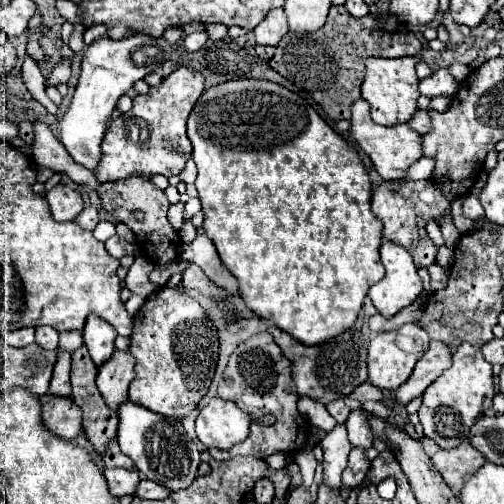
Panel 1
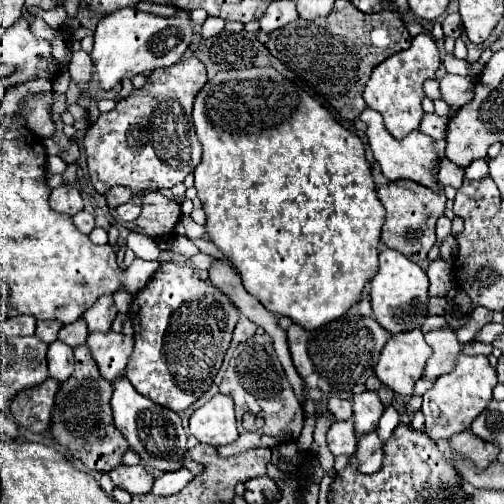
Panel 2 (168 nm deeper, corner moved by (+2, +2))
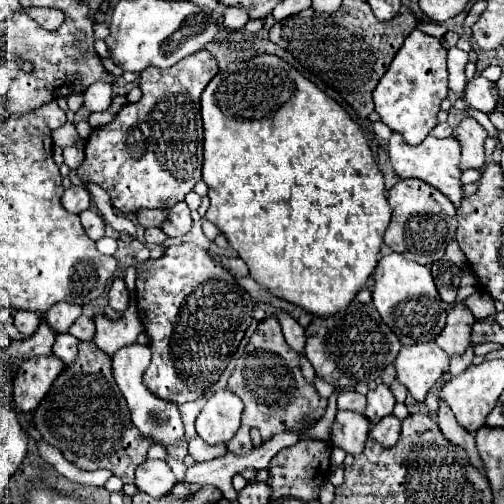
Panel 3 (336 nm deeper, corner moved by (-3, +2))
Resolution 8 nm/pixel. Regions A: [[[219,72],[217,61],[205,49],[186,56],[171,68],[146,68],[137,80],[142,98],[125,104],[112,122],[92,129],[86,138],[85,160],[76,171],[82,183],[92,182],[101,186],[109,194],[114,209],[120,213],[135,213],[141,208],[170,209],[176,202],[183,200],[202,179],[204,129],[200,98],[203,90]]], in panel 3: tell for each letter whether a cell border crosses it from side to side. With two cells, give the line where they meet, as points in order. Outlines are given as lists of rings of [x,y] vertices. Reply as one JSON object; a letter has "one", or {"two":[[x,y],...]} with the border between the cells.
{"A":"one"}

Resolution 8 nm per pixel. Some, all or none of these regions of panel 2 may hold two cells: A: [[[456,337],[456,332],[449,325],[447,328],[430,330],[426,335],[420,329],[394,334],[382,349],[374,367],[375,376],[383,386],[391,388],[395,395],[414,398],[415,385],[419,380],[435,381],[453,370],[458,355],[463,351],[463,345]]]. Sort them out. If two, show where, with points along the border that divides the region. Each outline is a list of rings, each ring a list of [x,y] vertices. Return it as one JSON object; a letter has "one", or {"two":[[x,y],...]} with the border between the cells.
{"A":{"two":[[425,335],[424,341],[432,349],[432,352],[425,363],[423,378]]}}

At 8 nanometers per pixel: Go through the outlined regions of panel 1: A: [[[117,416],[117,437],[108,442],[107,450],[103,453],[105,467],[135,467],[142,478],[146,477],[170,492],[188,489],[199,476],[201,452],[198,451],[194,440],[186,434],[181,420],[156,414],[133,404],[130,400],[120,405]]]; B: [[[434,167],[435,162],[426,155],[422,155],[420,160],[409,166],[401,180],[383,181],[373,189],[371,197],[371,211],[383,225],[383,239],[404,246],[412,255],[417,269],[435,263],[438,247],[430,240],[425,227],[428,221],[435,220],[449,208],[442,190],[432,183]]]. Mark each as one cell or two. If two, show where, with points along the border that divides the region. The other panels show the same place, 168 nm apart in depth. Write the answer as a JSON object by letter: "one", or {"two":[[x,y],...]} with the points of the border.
{"A":{"two":[[117,437],[118,447],[133,461],[134,466]]},"B":{"two":[[401,179],[416,180],[430,179]]}}

